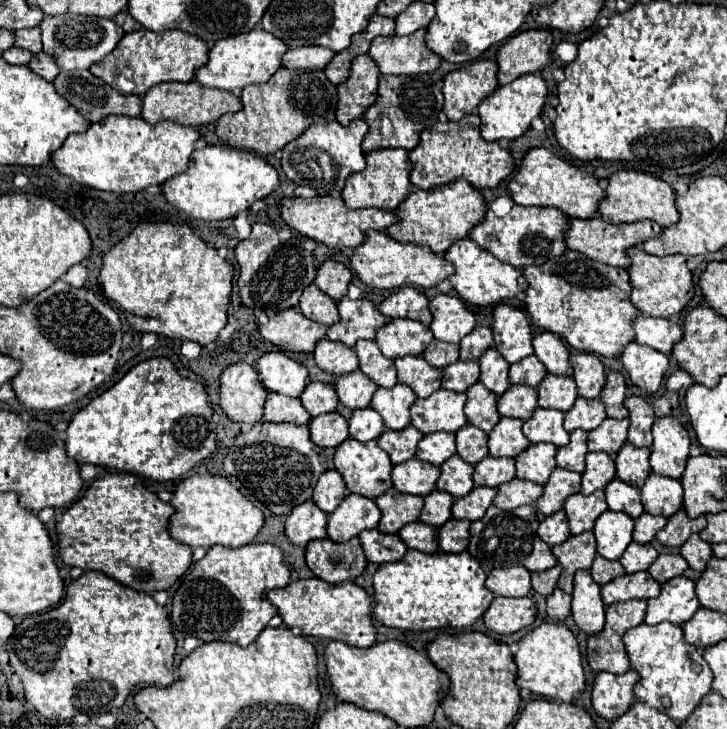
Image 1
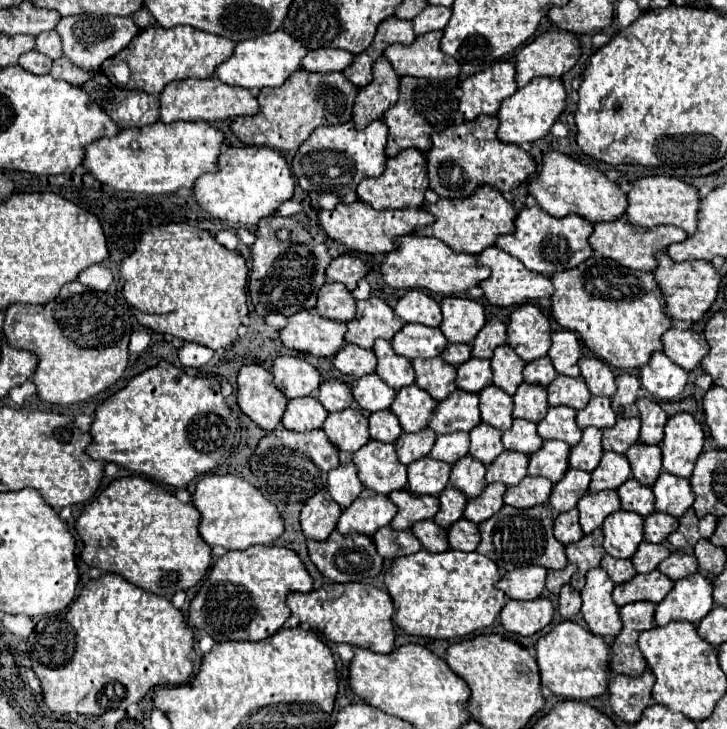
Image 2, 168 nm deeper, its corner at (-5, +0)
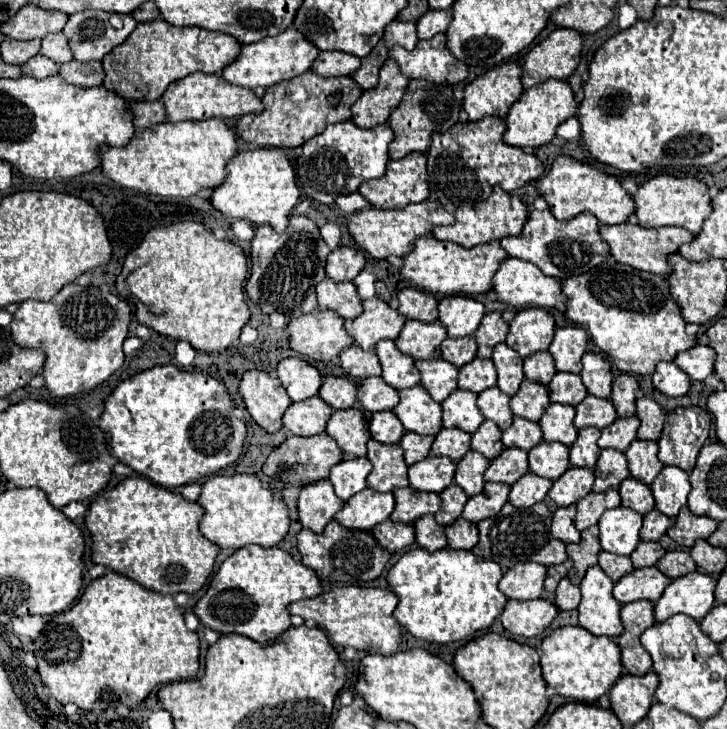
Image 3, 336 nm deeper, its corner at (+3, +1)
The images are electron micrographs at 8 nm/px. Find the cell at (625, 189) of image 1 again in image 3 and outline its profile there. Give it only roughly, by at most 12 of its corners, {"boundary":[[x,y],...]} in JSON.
{"boundary":[[656,176],[632,196],[642,228],[682,226],[710,216],[698,178]]}

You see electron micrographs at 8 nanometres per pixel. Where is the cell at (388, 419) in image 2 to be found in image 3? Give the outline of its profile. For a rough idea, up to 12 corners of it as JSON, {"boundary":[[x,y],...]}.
{"boundary":[[390,410],[372,414],[372,438],[396,444],[404,434]]}

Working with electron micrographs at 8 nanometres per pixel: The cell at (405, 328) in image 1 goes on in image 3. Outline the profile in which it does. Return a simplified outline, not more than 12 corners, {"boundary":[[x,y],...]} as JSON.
{"boundary":[[406,320],[394,340],[414,360],[440,356],[446,328]]}

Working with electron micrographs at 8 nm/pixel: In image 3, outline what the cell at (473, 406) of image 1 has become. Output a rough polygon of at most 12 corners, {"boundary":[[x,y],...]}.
{"boundary":[[498,386],[478,394],[480,412],[506,430],[514,418],[510,396]]}

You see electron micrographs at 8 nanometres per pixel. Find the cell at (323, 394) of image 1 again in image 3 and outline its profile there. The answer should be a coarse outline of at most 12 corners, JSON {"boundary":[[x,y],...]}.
{"boundary":[[324,378],[318,396],[334,410],[350,408],[356,382]]}

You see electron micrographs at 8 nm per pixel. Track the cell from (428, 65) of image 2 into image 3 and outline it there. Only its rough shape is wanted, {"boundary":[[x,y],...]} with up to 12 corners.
{"boundary":[[446,36],[392,48],[406,78],[456,84],[464,62],[446,50]]}

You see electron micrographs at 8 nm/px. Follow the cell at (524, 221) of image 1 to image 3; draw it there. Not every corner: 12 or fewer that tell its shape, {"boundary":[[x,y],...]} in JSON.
{"boundary":[[532,210],[508,256],[564,280],[604,262],[598,220]]}

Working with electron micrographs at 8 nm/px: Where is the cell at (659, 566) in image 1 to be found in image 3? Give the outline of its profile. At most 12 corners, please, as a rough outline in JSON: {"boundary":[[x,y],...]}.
{"boundary":[[674,550],[658,560],[656,568],[670,580],[696,570],[684,550]]}

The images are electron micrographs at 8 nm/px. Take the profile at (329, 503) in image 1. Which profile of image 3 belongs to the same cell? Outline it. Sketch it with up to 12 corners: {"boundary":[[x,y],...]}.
{"boundary":[[368,458],[342,460],[328,480],[346,502],[366,488]]}

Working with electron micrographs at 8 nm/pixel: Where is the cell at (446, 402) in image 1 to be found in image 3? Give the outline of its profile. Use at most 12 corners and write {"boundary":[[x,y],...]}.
{"boundary":[[454,390],[442,402],[442,424],[476,432],[484,422],[476,394]]}

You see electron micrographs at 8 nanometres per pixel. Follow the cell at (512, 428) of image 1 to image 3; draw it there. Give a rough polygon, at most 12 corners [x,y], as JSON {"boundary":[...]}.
{"boundary":[[514,416],[502,432],[506,448],[530,450],[542,440],[538,422]]}

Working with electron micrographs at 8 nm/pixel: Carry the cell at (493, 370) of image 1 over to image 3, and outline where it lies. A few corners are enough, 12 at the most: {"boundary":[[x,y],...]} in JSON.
{"boundary":[[496,344],[492,362],[498,388],[514,396],[524,380],[522,358]]}

